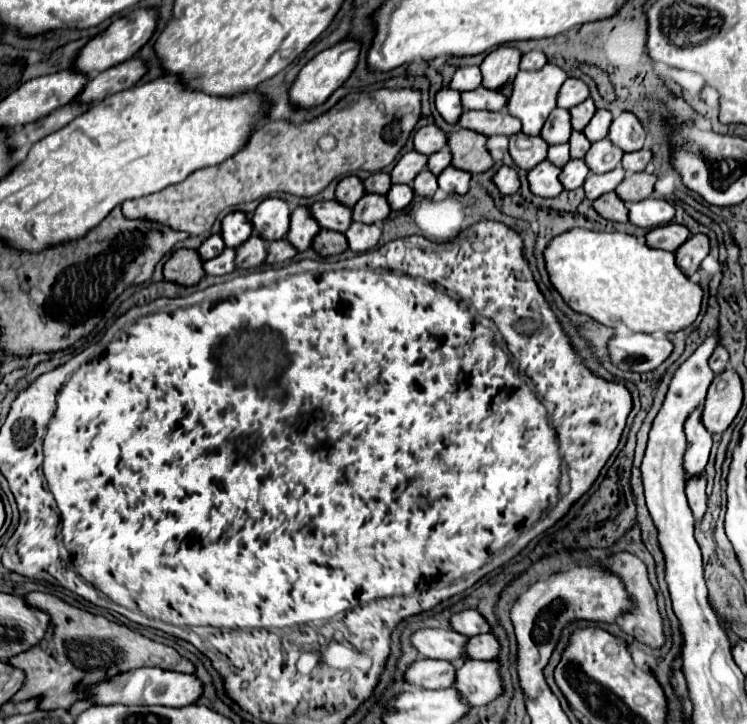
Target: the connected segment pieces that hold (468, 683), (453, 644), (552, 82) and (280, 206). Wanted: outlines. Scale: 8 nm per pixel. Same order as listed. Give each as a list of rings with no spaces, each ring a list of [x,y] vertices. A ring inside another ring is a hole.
[[[466,660],[456,670],[456,686],[462,700],[470,706],[482,706],[492,702],[500,692],[500,674],[496,660]]]
[[[422,628],[410,634],[410,644],[416,648],[416,652],[422,658],[434,658],[434,660],[448,660],[456,666],[462,664],[464,658],[464,646],[466,636],[452,632],[452,630],[432,630]]]
[[[546,64],[540,70],[532,70],[532,72],[524,72],[520,70],[512,82],[512,96],[508,98],[508,114],[518,118],[522,122],[522,132],[528,136],[538,136],[540,128],[544,124],[544,120],[548,118],[548,114],[556,108],[556,92],[560,90],[560,86],[566,80],[566,72],[554,64]]]
[[[266,198],[260,202],[252,216],[254,232],[266,240],[282,240],[290,228],[290,208],[280,198]]]

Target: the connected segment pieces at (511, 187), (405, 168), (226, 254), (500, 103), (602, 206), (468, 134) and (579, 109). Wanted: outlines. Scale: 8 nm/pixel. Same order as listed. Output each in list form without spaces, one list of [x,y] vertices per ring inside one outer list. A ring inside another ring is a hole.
[[[502,166],[502,168],[492,176],[492,182],[496,184],[496,188],[498,188],[502,194],[514,194],[514,192],[518,192],[518,188],[520,188],[518,174],[516,174],[516,170],[510,168],[510,166]]]
[[[414,150],[406,152],[398,160],[398,164],[394,166],[394,170],[390,172],[392,184],[412,184],[412,180],[416,178],[416,174],[424,170],[426,160],[428,160],[428,156],[424,156],[420,152],[414,152]]]
[[[226,248],[220,256],[204,262],[204,272],[206,276],[222,276],[222,274],[230,274],[234,270],[234,256],[236,252],[232,248]]]
[[[476,88],[470,92],[460,94],[464,102],[464,110],[502,110],[506,106],[506,96],[496,92],[496,90],[486,90],[486,88]]]
[[[608,192],[608,194],[600,196],[600,200],[594,200],[592,206],[606,220],[612,220],[612,222],[628,222],[626,204],[614,192]]]
[[[456,130],[448,136],[448,148],[452,152],[452,166],[470,174],[486,172],[492,168],[492,156],[486,150],[486,138],[472,130]]]
[[[588,98],[582,104],[570,108],[570,124],[572,124],[572,128],[574,130],[582,130],[590,122],[590,118],[594,116],[594,112],[596,112],[596,108],[594,108],[592,98]]]

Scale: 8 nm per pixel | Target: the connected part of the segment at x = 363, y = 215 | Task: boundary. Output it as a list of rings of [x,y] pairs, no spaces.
[[[364,194],[356,206],[352,208],[352,218],[362,224],[374,224],[376,220],[384,220],[390,214],[390,206],[386,196],[380,194]]]

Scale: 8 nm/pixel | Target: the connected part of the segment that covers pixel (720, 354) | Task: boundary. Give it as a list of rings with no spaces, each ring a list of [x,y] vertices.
[[[716,346],[714,348],[714,352],[712,352],[710,360],[708,360],[708,366],[712,368],[714,374],[720,374],[720,372],[726,370],[726,366],[728,366],[728,352],[726,352],[724,346]]]

